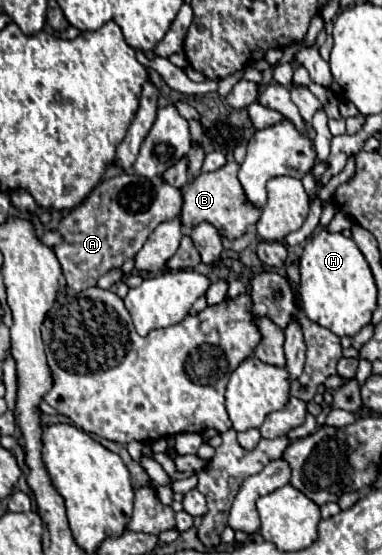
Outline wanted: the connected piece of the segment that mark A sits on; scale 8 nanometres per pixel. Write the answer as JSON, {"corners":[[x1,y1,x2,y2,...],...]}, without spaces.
{"corners":[[121,174,101,180,89,198,61,218,57,232,63,242,53,248,67,282,75,292,91,288,109,270,121,268,125,260,133,258,147,242,149,234,161,222,173,220,181,214,181,190,163,182,161,176,143,178,137,174]]}

